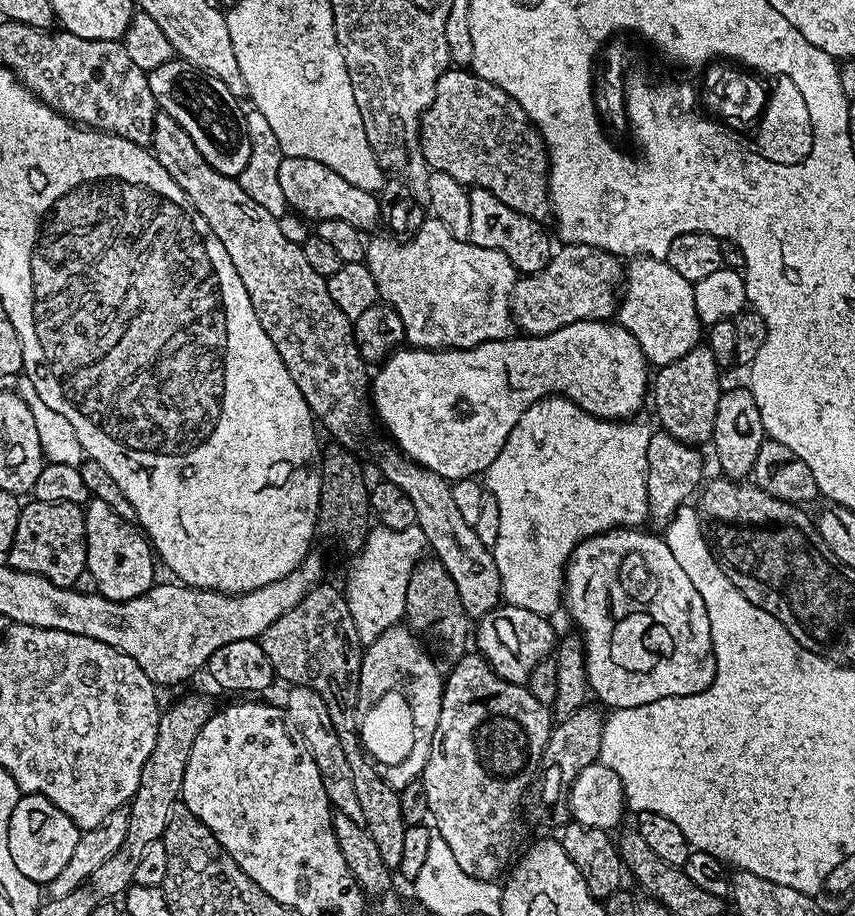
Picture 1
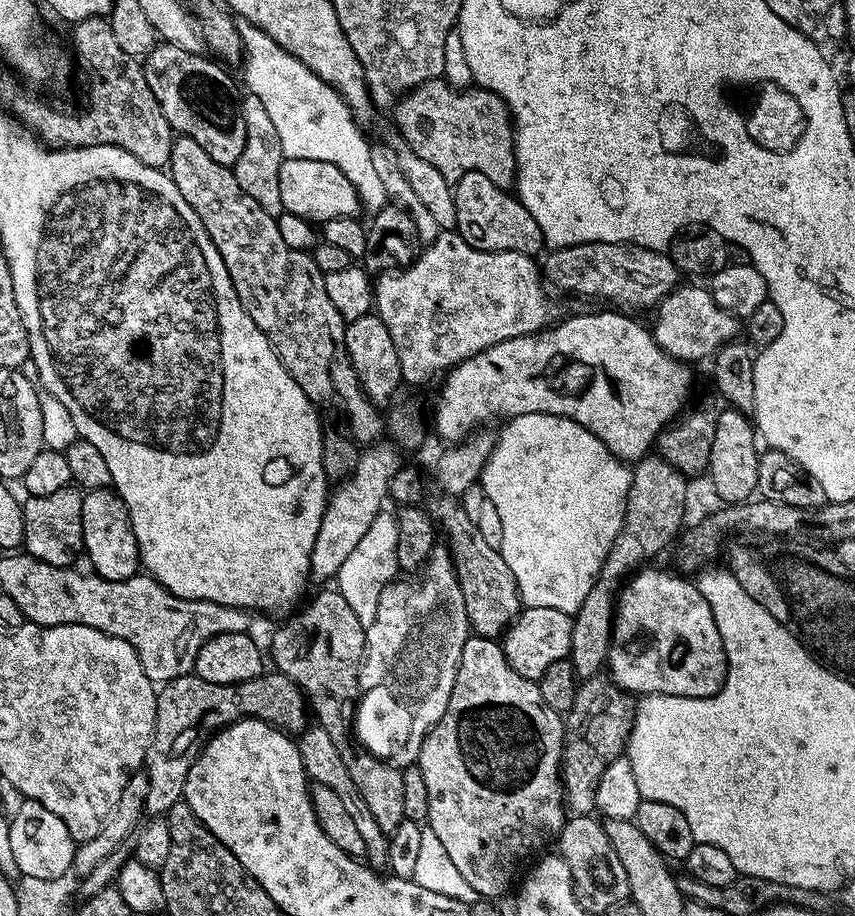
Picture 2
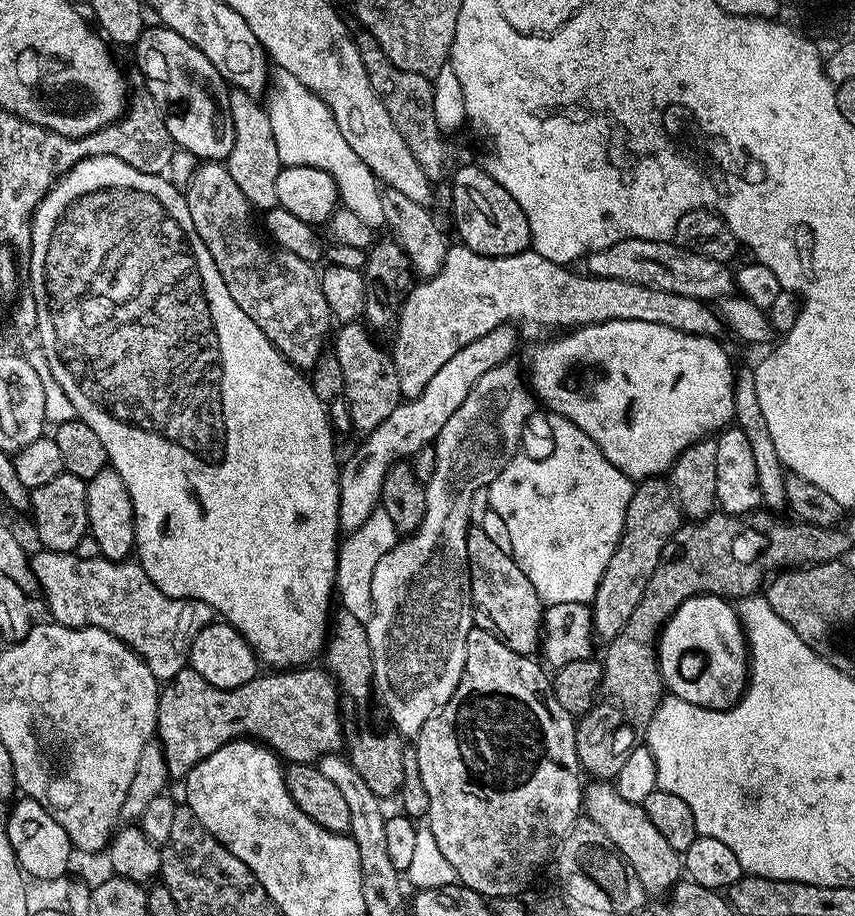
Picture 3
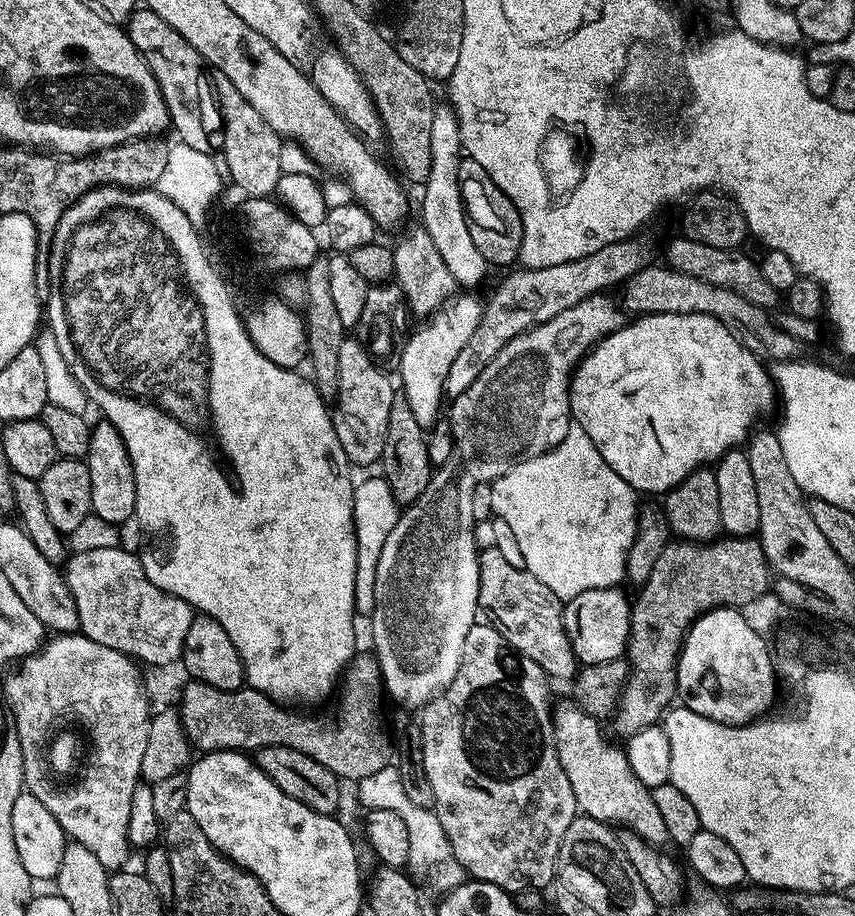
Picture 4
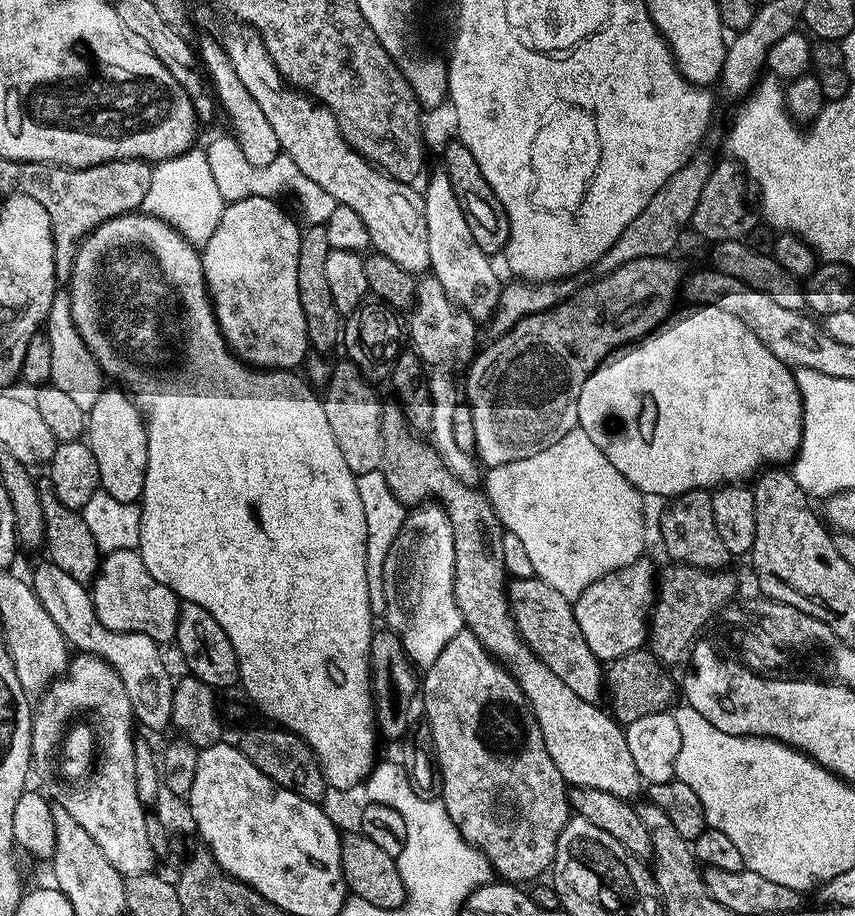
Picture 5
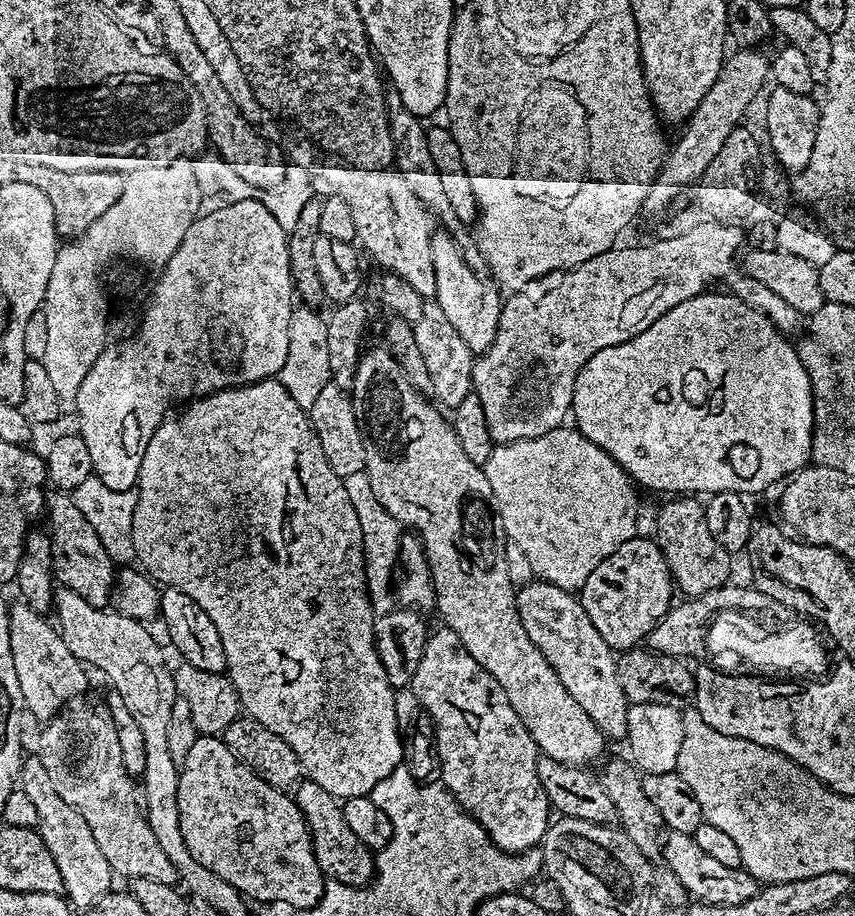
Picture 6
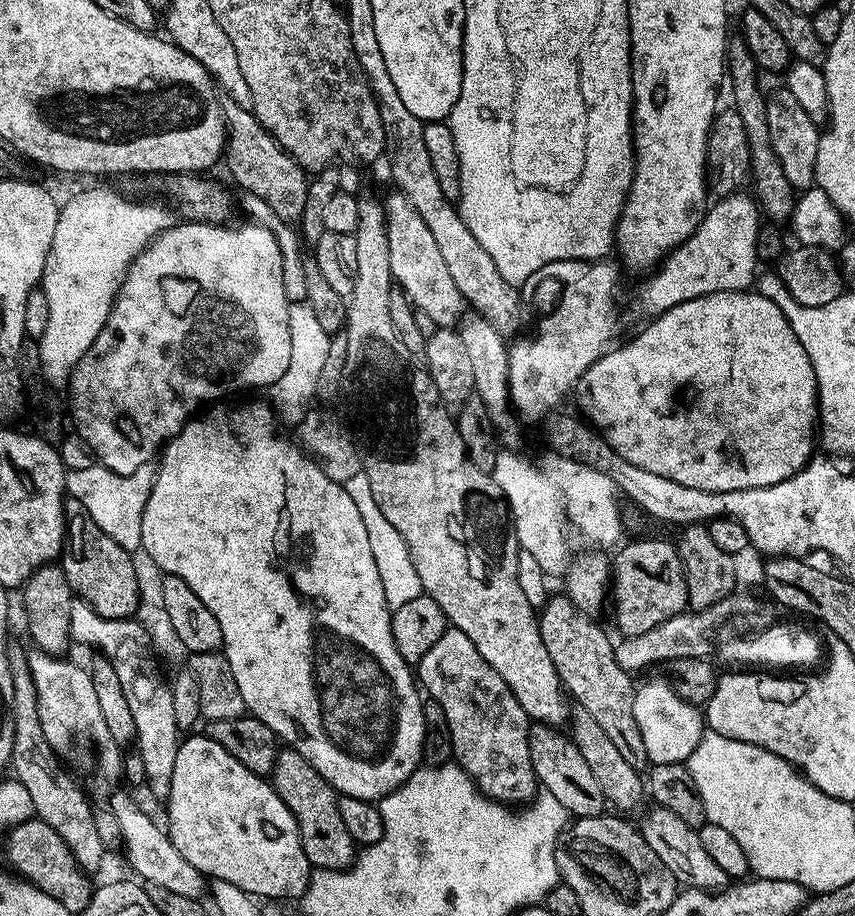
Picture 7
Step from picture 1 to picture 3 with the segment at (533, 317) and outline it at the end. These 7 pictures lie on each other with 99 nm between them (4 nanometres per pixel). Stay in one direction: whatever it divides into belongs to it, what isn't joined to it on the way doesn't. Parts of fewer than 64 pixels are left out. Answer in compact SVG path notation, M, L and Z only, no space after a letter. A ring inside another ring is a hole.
M630 238L614 242L614 246L606 246L597 252L588 253L586 263L586 272L590 276L634 282L705 302L719 302L737 291L733 269L725 261L688 252L679 244L667 240Z

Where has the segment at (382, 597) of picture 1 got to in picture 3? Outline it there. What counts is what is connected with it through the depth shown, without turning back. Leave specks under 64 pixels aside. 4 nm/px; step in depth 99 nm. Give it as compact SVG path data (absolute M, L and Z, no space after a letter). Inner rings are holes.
M377 507L375 512L358 526L358 530L349 533L339 545L336 554L336 586L335 595L343 611L354 614L354 618L367 622L372 616L372 595L370 594L370 578L374 578L374 566L382 562L382 558L398 542L398 533L394 521L386 510Z

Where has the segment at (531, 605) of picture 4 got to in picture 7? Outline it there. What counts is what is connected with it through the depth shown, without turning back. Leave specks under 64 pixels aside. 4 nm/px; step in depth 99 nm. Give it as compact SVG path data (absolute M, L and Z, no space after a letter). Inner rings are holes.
M566 594L549 595L544 607L539 609L538 619L540 621L540 634L542 642L546 646L546 654L550 654L550 662L554 662L554 670L560 675L561 685L569 697L572 696L580 703L579 707L602 726L610 742L618 746L618 751L626 762L630 762L638 770L648 764L646 746L642 746L642 734L638 730L638 722L634 722L634 698L636 697L637 685L632 684L633 677L626 669L615 660L613 641L608 641L608 636L595 624L593 617L582 611Z

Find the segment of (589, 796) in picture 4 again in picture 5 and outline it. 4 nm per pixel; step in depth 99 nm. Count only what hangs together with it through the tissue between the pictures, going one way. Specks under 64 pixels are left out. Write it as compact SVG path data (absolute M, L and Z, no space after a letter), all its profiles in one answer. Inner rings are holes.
M399 403L383 405L380 413L382 426L382 442L384 443L384 459L382 471L388 488L397 502L405 506L415 506L428 501L439 502L448 512L450 526L454 530L454 596L458 602L458 610L464 619L464 627L469 628L482 642L482 646L495 656L499 663L508 669L508 673L516 679L522 694L532 707L534 718L542 730L542 742L546 742L546 750L550 750L550 758L554 758L554 766L562 774L565 785L572 788L593 788L602 790L606 794L614 794L625 798L633 798L642 792L642 781L638 774L638 766L634 766L634 757L630 754L630 746L626 742L626 731L612 718L605 709L600 709L599 703L584 700L550 666L543 664L530 650L530 646L520 636L516 623L512 617L512 610L508 606L508 590L506 587L506 573L502 562L502 538L505 529L502 527L494 506L487 495L479 487L471 488L463 484L457 473L452 472L444 465L442 458L429 446L424 444L408 429L409 417Z

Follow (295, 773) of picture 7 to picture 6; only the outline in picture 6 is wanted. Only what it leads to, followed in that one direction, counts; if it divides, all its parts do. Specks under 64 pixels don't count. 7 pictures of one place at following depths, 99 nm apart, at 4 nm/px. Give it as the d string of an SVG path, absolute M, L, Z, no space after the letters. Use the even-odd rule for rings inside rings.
M311 778L301 779L295 785L294 799L308 817L316 854L325 877L351 888L367 888L377 873L378 860L373 849L368 848L366 842L362 842L362 838L358 838L358 834L354 834L346 822L341 801L322 790L322 786L318 786Z

